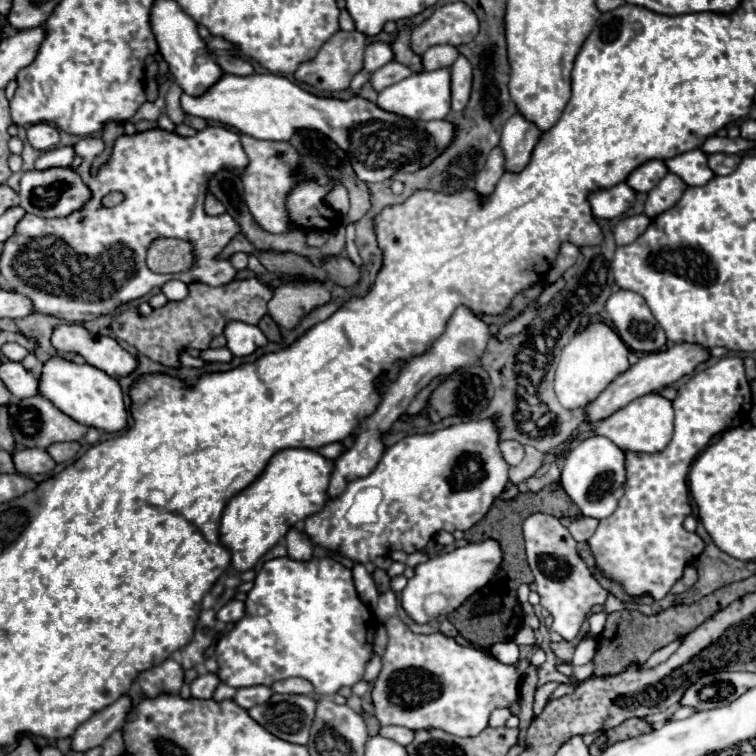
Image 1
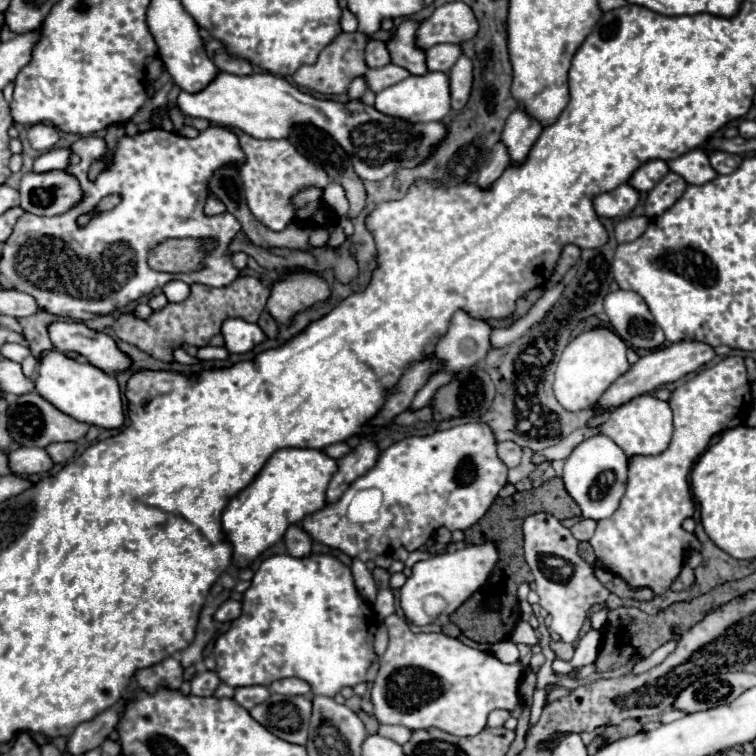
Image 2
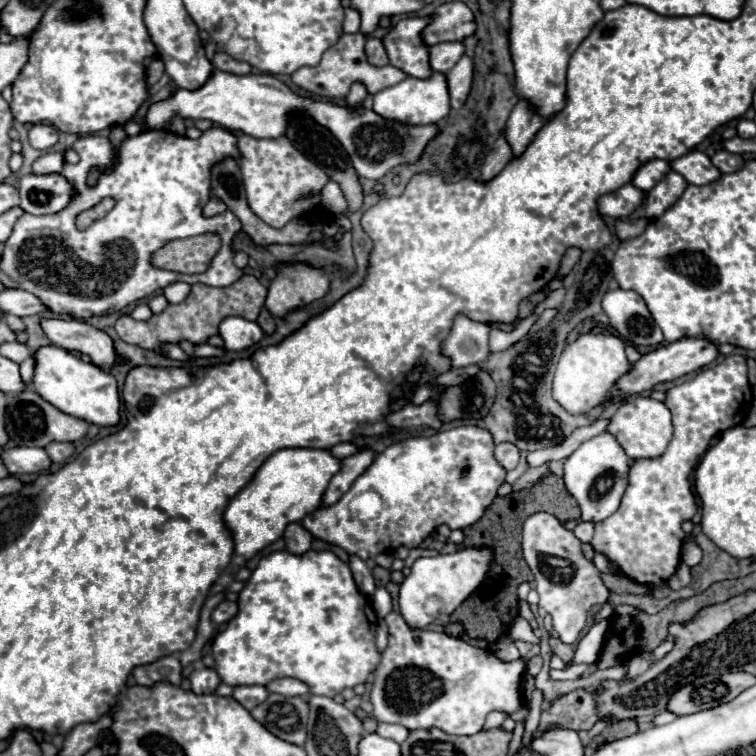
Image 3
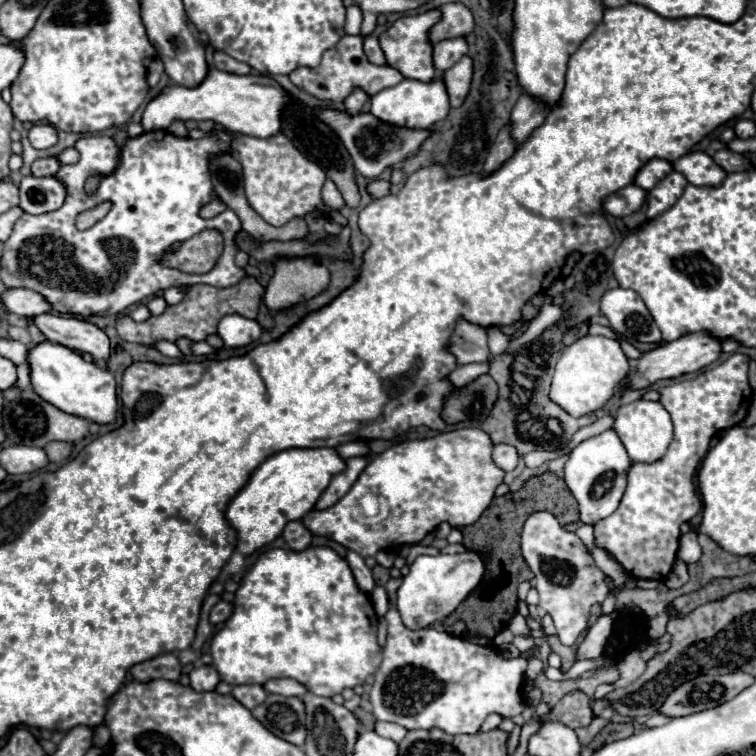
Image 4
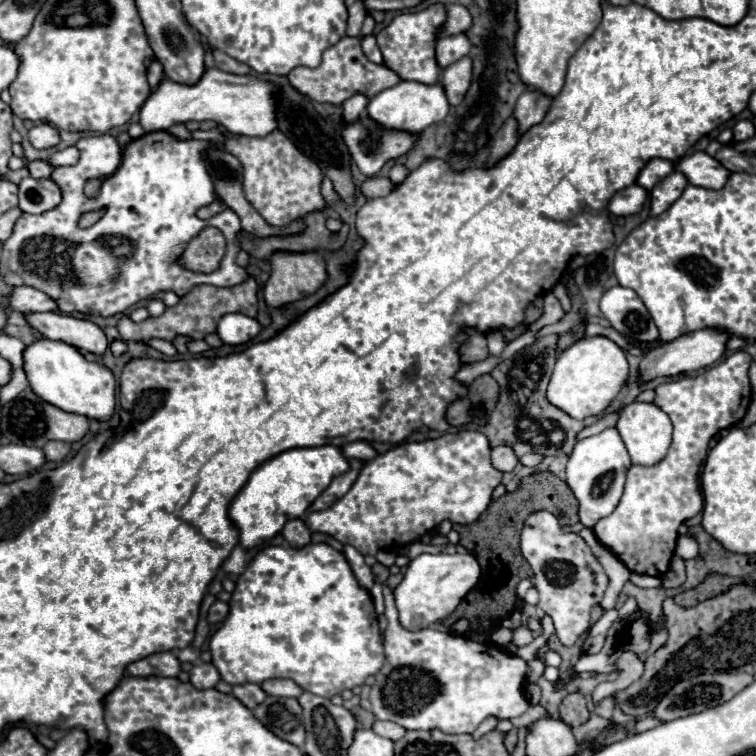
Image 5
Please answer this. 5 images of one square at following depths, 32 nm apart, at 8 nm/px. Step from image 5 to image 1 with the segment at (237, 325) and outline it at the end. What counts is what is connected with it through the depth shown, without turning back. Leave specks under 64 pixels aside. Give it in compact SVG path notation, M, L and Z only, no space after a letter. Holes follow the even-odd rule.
M232 322L228 324L228 328L224 330L226 340L228 340L228 348L232 350L234 356L250 356L254 354L258 348L266 346L268 340L266 336L260 332L258 326L252 324L244 324L244 322Z

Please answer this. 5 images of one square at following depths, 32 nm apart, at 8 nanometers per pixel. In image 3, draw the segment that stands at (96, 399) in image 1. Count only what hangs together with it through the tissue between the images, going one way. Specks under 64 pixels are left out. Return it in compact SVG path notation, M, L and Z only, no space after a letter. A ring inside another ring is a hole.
M56 346L40 348L34 354L34 360L36 360L34 390L44 400L60 408L64 414L76 416L78 420L84 420L96 426L120 424L120 392L118 392L116 378L110 372L90 362L82 362L80 358Z

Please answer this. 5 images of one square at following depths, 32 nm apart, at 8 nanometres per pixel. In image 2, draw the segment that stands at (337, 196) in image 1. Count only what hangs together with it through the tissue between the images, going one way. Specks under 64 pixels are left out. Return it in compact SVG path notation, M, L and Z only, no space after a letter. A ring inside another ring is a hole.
M330 182L324 190L324 196L322 196L324 204L334 211L339 216L347 216L348 214L348 198L346 198L346 192L344 188L340 188L340 184L336 182Z

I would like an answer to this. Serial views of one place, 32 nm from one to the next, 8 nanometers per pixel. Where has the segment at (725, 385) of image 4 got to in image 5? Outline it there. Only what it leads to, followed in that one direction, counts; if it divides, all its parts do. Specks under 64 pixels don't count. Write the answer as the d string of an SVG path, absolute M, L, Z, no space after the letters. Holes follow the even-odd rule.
M732 352L726 360L694 378L680 378L656 388L654 402L672 416L672 446L658 464L632 466L628 470L626 488L618 508L594 526L596 540L630 572L648 576L664 576L668 572L678 542L678 526L702 510L698 474L706 458L710 438L716 432L738 424L750 406L750 362L750 354Z

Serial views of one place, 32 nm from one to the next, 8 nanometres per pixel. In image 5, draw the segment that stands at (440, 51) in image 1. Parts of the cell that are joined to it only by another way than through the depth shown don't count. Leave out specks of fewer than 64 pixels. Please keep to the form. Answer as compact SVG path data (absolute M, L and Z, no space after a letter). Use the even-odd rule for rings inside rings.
M466 34L448 36L444 40L438 40L436 42L436 62L438 62L438 68L442 68L442 70L448 68L450 64L454 64L462 56L466 56L468 50L470 50L470 44L468 44Z

